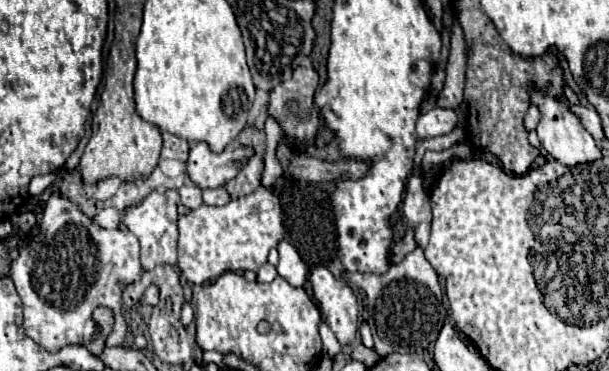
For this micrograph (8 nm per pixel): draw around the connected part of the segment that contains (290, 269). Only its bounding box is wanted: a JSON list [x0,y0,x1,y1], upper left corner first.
[277,238,307,286]

